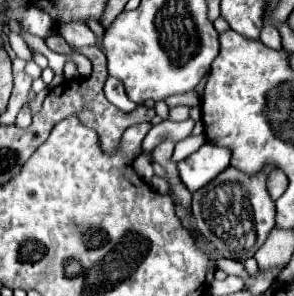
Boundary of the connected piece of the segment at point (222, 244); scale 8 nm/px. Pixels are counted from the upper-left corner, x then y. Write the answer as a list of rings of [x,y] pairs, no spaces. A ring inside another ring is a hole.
[[[231,166],[223,170],[215,180],[193,194],[193,216],[199,232],[209,238],[217,254],[223,258],[245,262],[255,256],[255,252],[265,244],[269,232],[275,226],[275,202],[269,198],[265,188],[265,178],[271,172],[271,166],[265,168],[259,176],[249,178]]]

